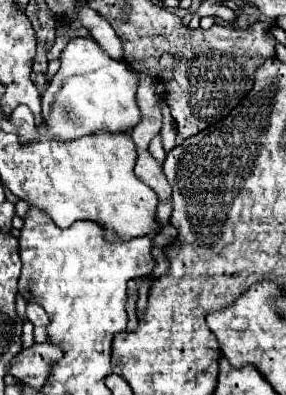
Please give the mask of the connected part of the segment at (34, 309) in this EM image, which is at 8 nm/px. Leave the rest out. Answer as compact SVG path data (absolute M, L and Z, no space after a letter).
M28 304L26 308L26 314L28 314L28 320L34 324L34 326L48 326L50 324L50 318L46 314L46 310L38 304Z

